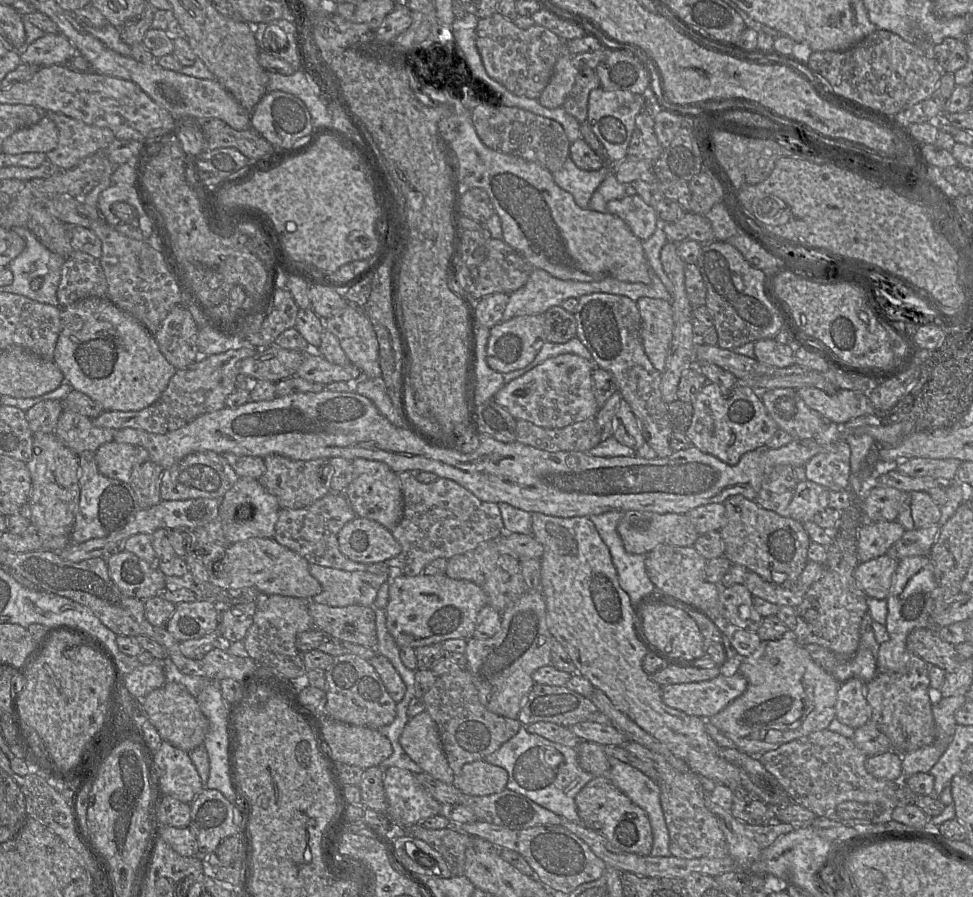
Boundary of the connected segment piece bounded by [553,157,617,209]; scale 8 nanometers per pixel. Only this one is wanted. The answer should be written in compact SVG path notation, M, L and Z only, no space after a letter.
M568 157L562 168L553 173L553 179L560 188L573 196L580 208L588 209L593 193L604 181L614 165L617 164L607 162L599 170L586 171L579 169L573 160Z

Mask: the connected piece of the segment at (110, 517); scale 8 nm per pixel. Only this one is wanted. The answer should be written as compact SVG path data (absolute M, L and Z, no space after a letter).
M85 451L78 455L80 475L80 499L74 524L70 533L72 543L83 543L94 538L104 538L122 529L133 520L141 509L129 483L101 474L95 461L95 452Z

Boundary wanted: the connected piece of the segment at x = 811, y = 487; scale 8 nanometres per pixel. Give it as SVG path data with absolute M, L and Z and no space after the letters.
M808 479L798 481L786 516L801 523L811 521L815 514L829 507L829 491L831 490Z

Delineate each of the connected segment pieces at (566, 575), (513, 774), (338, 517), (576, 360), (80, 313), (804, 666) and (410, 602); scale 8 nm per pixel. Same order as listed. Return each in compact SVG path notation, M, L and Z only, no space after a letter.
M531 513L531 529L531 535L543 546L540 559L541 591L546 602L547 625L551 635L568 653L577 674L583 675L596 689L603 691L617 710L659 740L676 757L684 760L692 772L723 784L732 791L743 788L739 769L719 755L720 747L707 733L705 720L667 706L662 700L662 687L644 671L643 659L648 651L637 636L639 612L620 587L609 549L589 517L563 518Z
M521 725L515 736L488 755L484 761L507 771L506 789L527 797L568 821L583 824L577 811L575 797L594 776L580 767L576 748L531 734Z
M330 492L304 508L280 508L274 539L304 557L309 563L349 572L365 571L366 564L351 561L341 553L338 546L339 531L355 517L357 516L346 497L341 493Z
M561 354L545 360L521 377L513 379L494 395L493 400L504 407L515 420L526 420L544 428L564 428L594 418L599 410L594 395L593 369L594 366L590 361L578 355Z
M90 297L61 308L61 331L54 351L54 363L72 389L99 403L104 412L139 411L153 404L162 395L176 372L160 352L147 328L133 316L118 308L107 297Z
M786 635L778 640L761 641L751 655L743 658L739 671L747 680L747 689L722 711L712 716L710 722L743 753L759 757L782 744L828 729L836 718L839 682L819 666L807 649L792 635Z
M394 574L389 579L389 598L385 608L386 626L398 647L441 644L450 639L472 638L479 612L487 605L483 590L473 582L449 578L446 574L406 576Z

